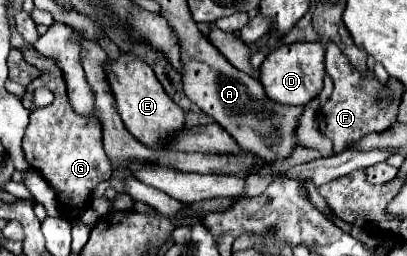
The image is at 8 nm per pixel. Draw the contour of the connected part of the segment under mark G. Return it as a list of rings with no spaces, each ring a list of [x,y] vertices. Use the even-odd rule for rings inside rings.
[[[25,49],[23,59],[29,65],[41,67],[41,71],[45,73],[27,85],[27,93],[21,99],[23,107],[31,109],[33,89],[39,85],[47,85],[55,95],[55,101],[49,107],[31,111],[29,127],[23,137],[23,153],[25,153],[27,163],[35,171],[39,171],[43,175],[43,179],[55,189],[57,203],[61,205],[59,207],[61,217],[67,221],[73,221],[73,219],[79,219],[79,215],[85,207],[89,207],[93,189],[101,181],[107,181],[113,173],[113,167],[111,167],[109,157],[105,155],[103,143],[101,143],[101,123],[95,117],[75,113],[75,109],[71,107],[69,97],[67,97],[67,85],[65,85],[63,71],[57,67],[55,59],[45,57],[33,49]]]

